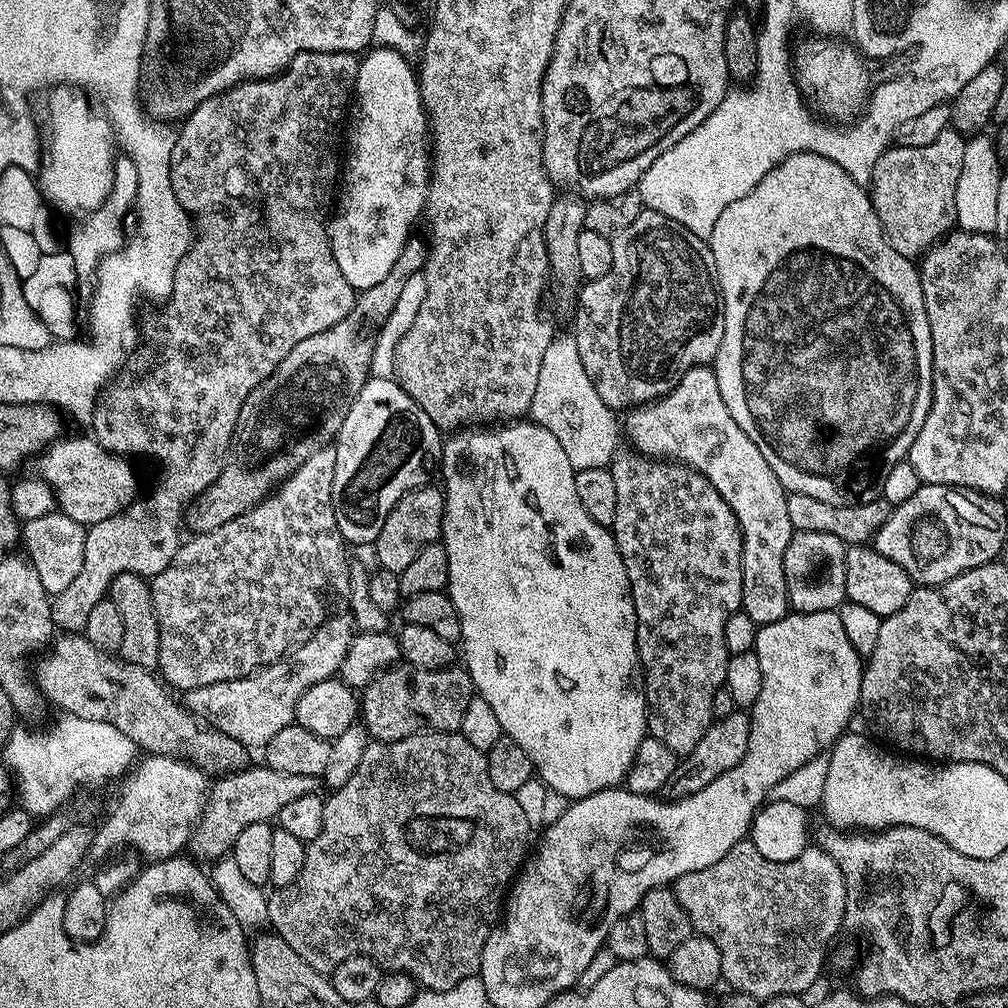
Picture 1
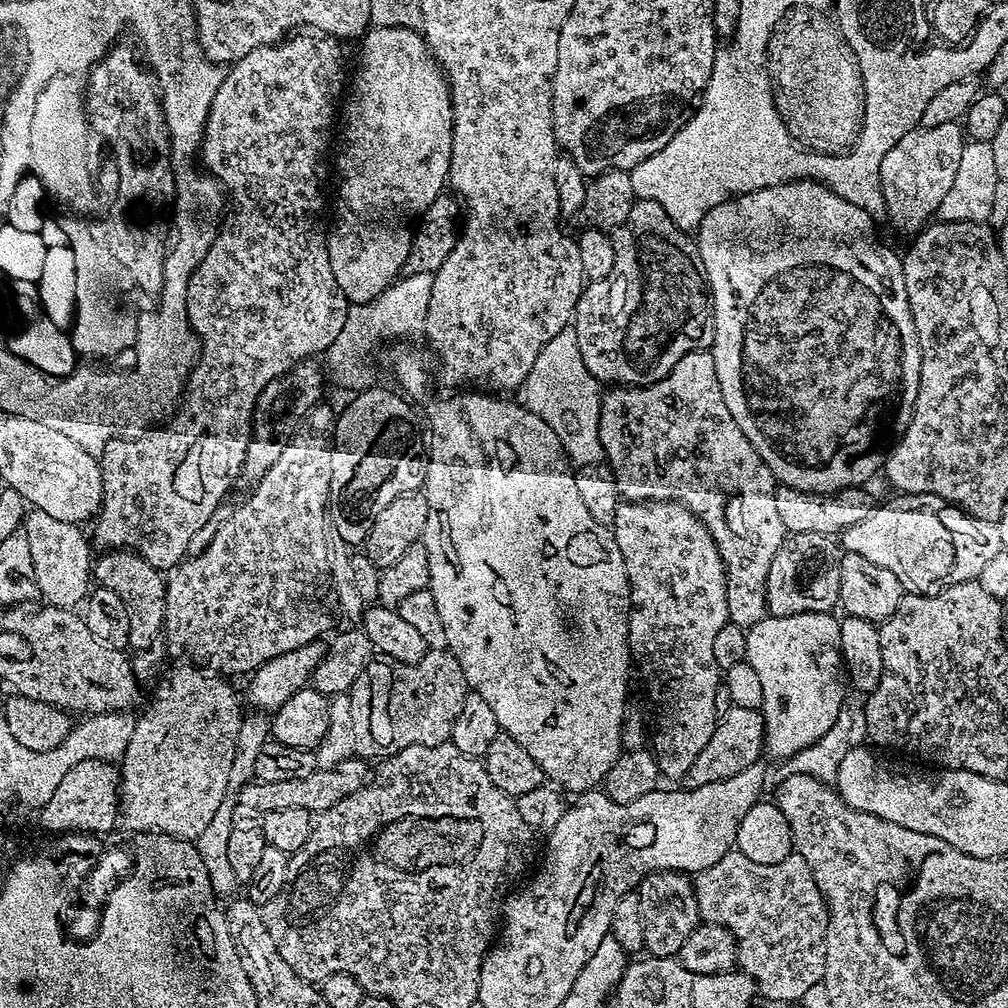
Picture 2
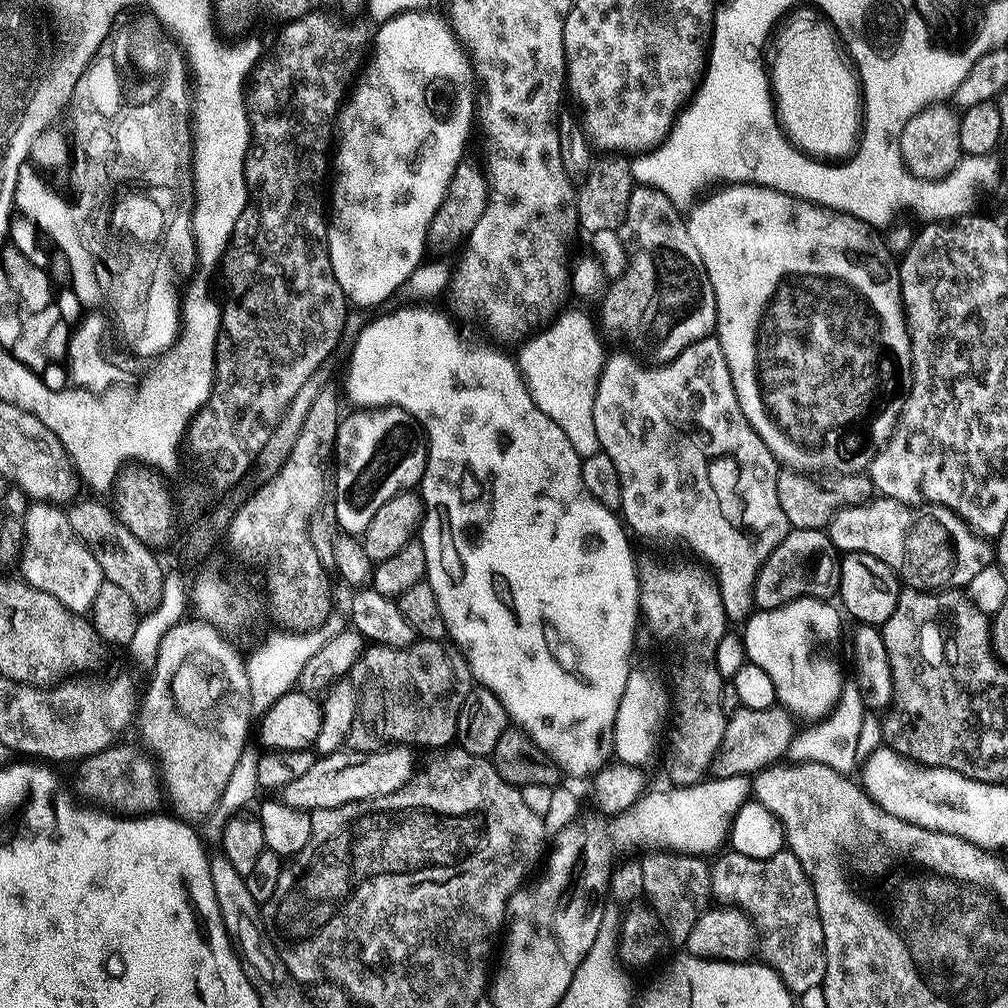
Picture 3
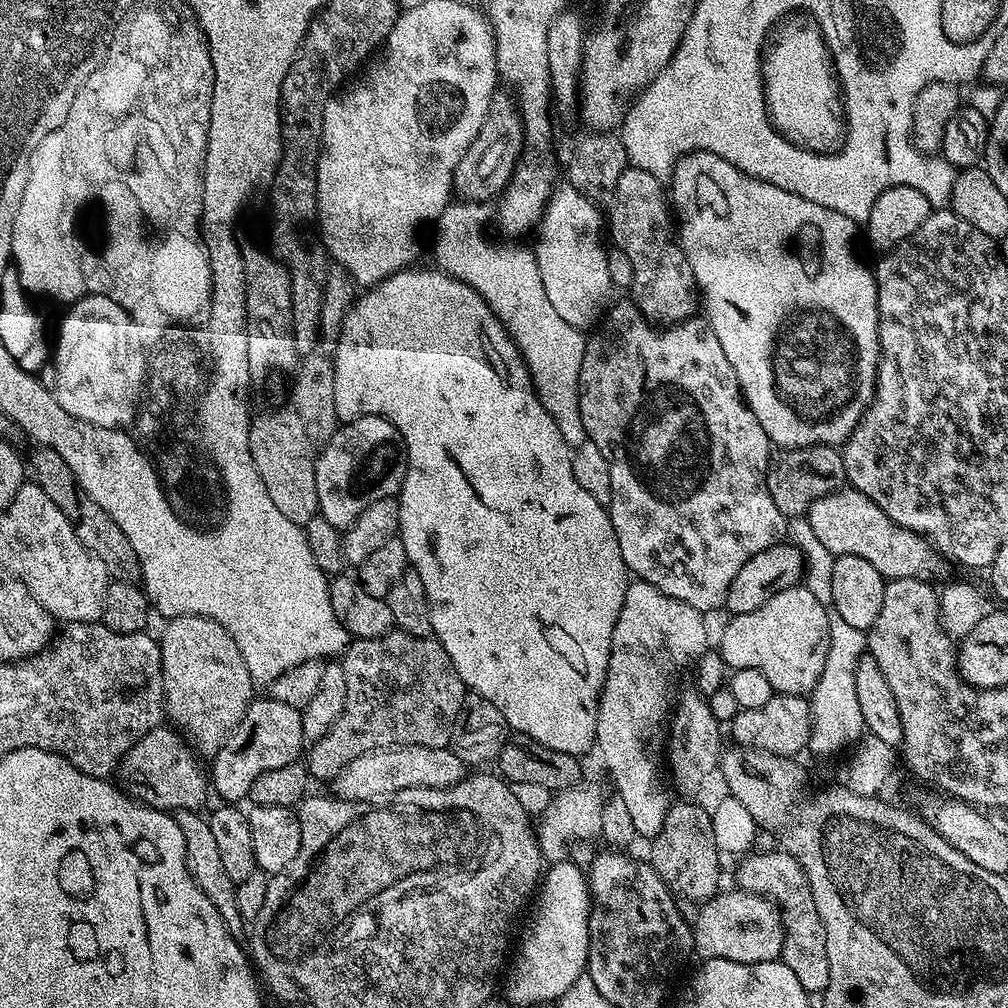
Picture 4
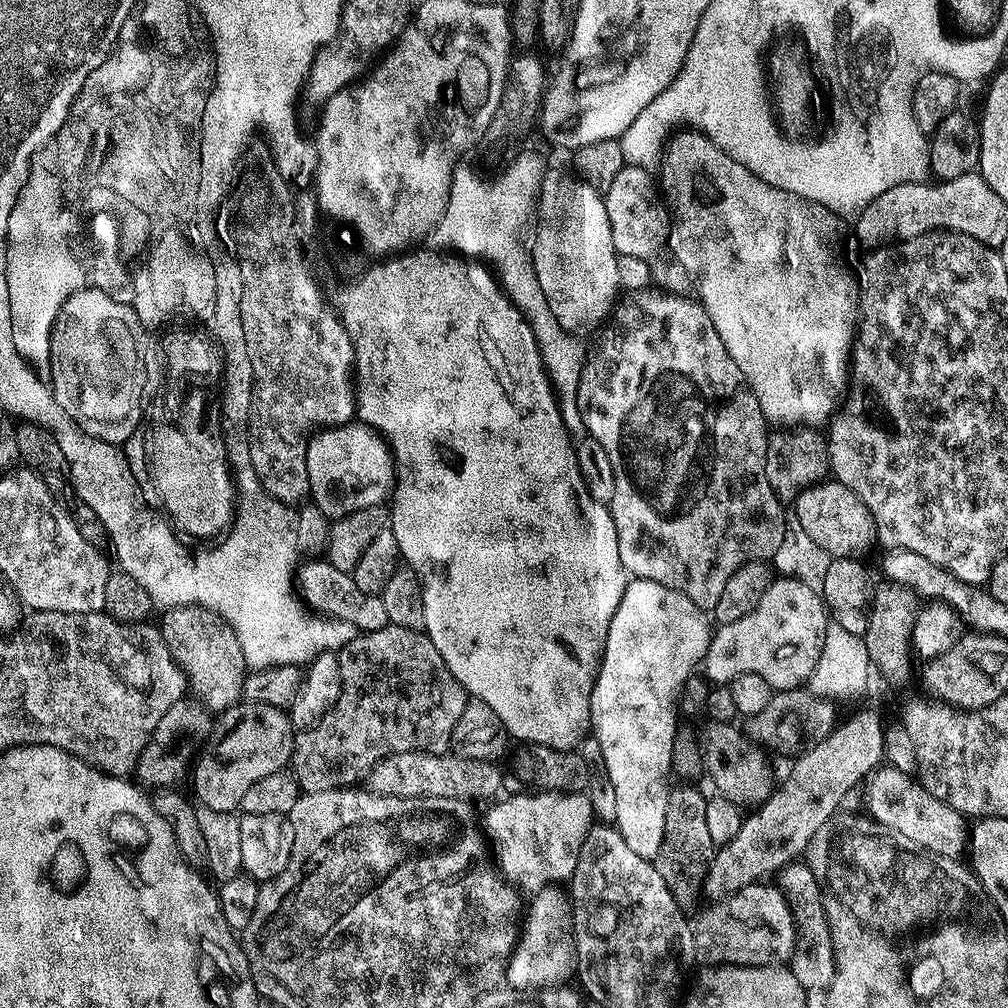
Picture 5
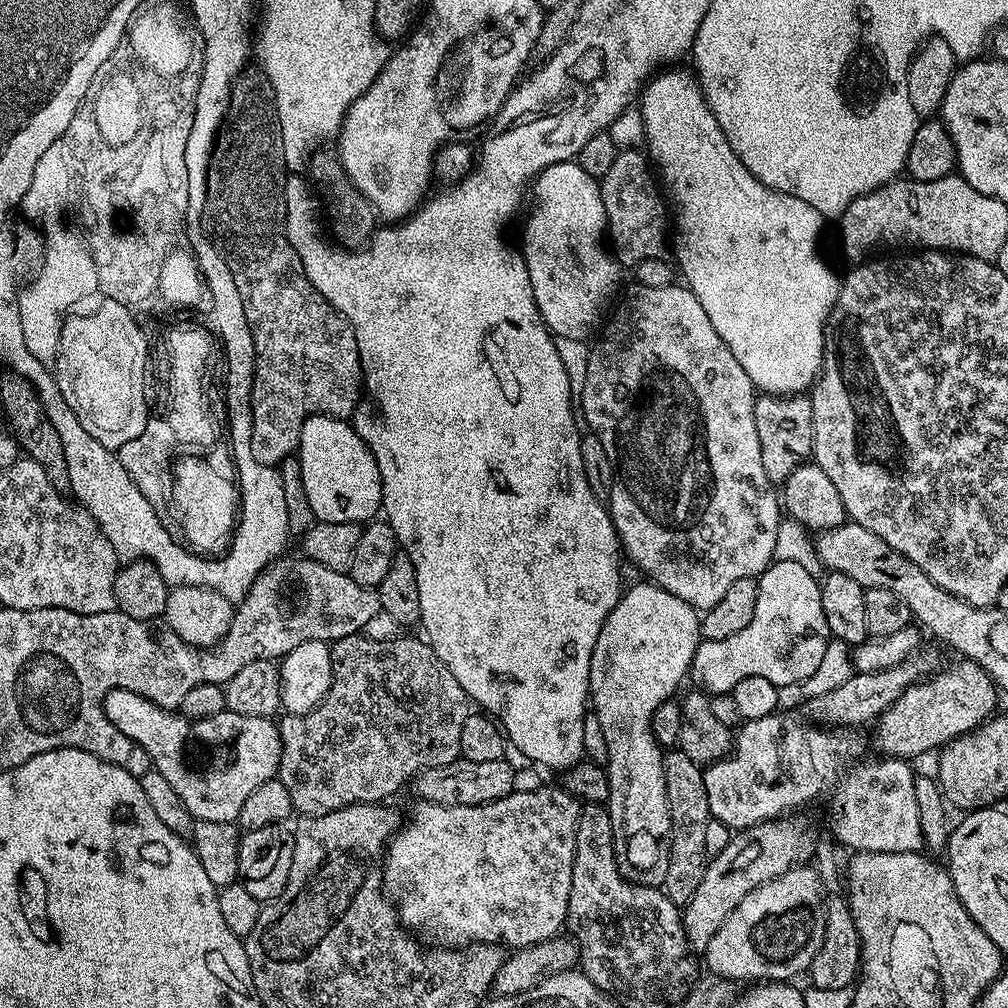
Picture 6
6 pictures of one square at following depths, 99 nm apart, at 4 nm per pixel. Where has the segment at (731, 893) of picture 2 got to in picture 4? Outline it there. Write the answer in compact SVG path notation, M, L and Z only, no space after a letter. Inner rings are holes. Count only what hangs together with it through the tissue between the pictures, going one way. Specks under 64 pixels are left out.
M783 850L776 852L760 852L757 856L748 854L743 857L744 860L736 868L736 880L739 891L753 892L759 896L764 896L767 900L772 901L780 910L780 915L784 917L784 950L782 959L790 970L794 970L794 975L798 982L810 994L823 993L824 987L828 985L830 978L830 966L826 962L826 930L822 926L822 918L818 918L818 906L814 906L814 894L810 894L810 886L802 866L791 854Z

